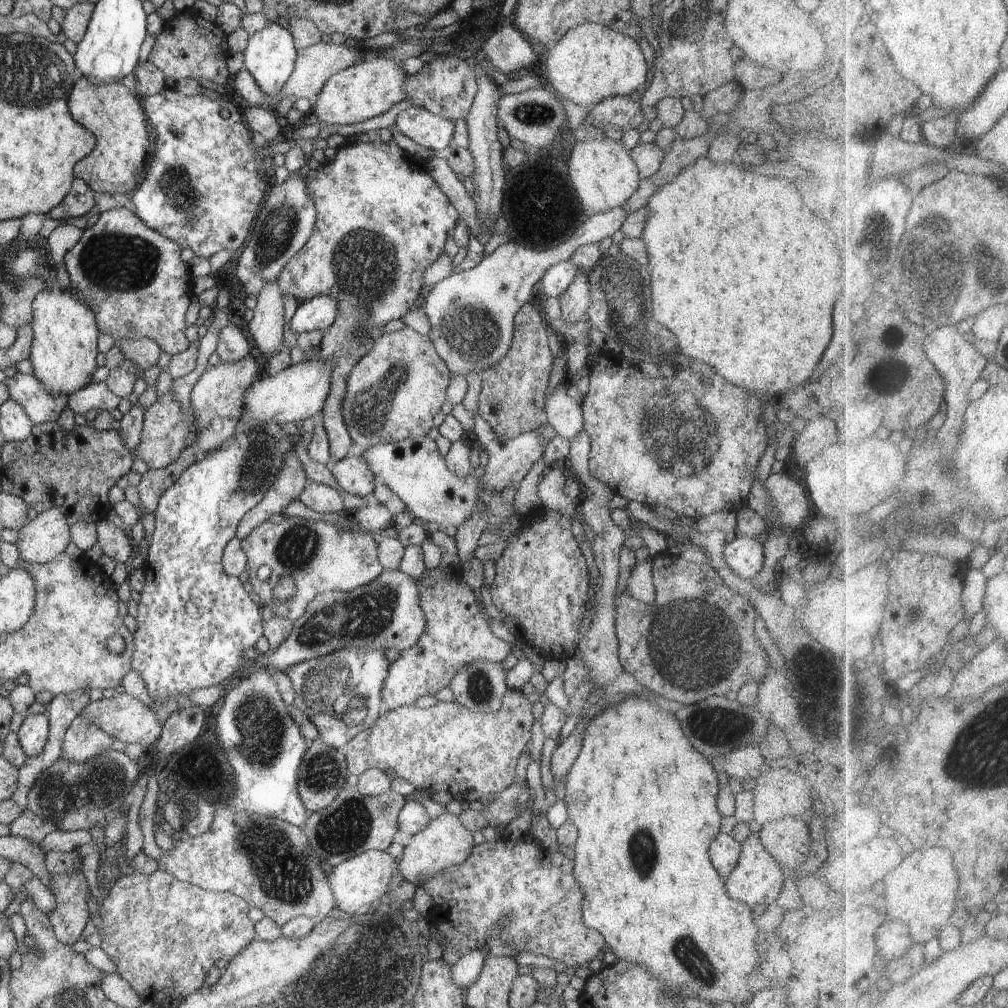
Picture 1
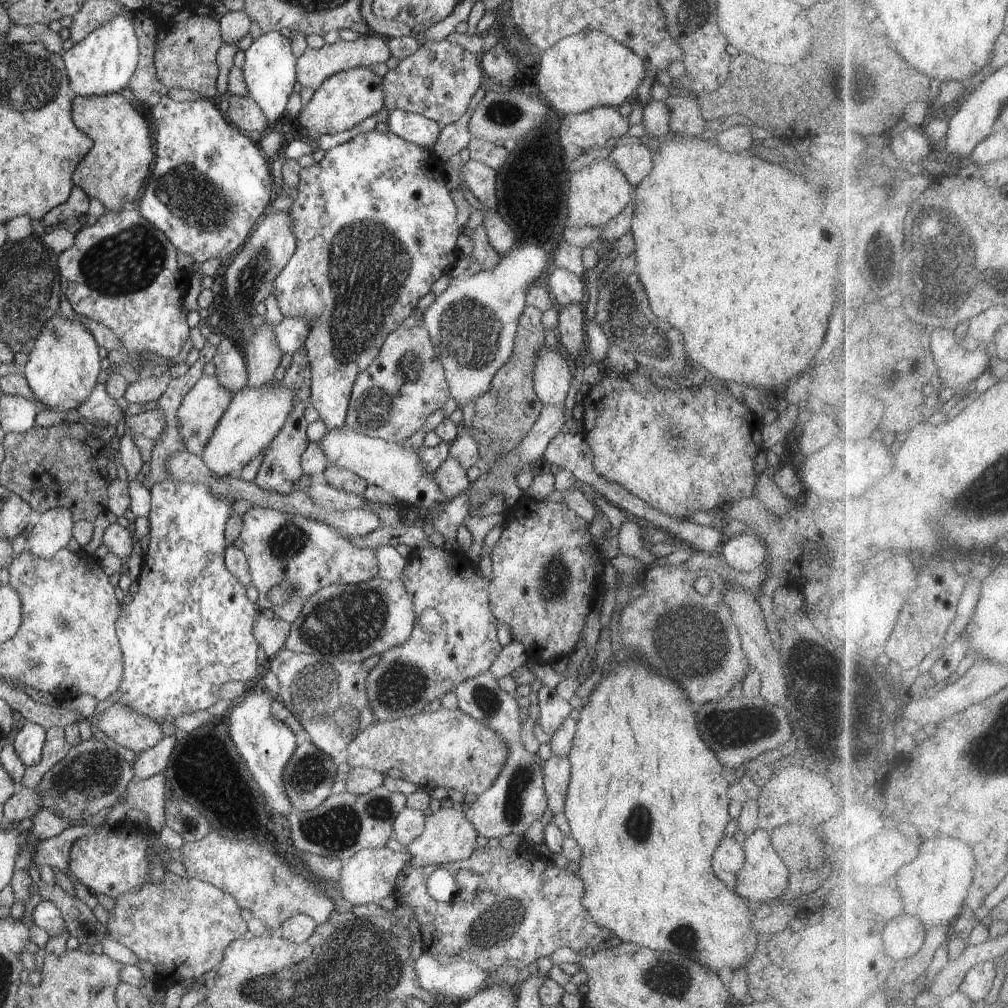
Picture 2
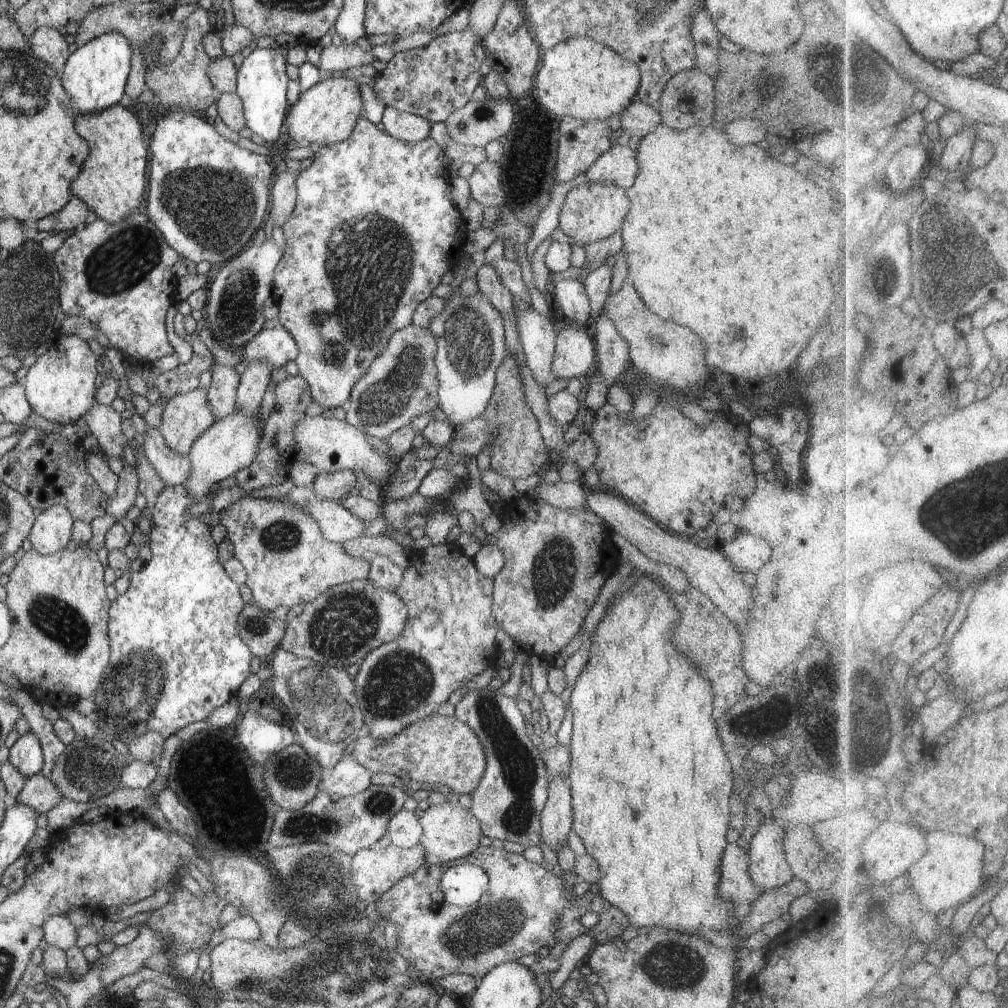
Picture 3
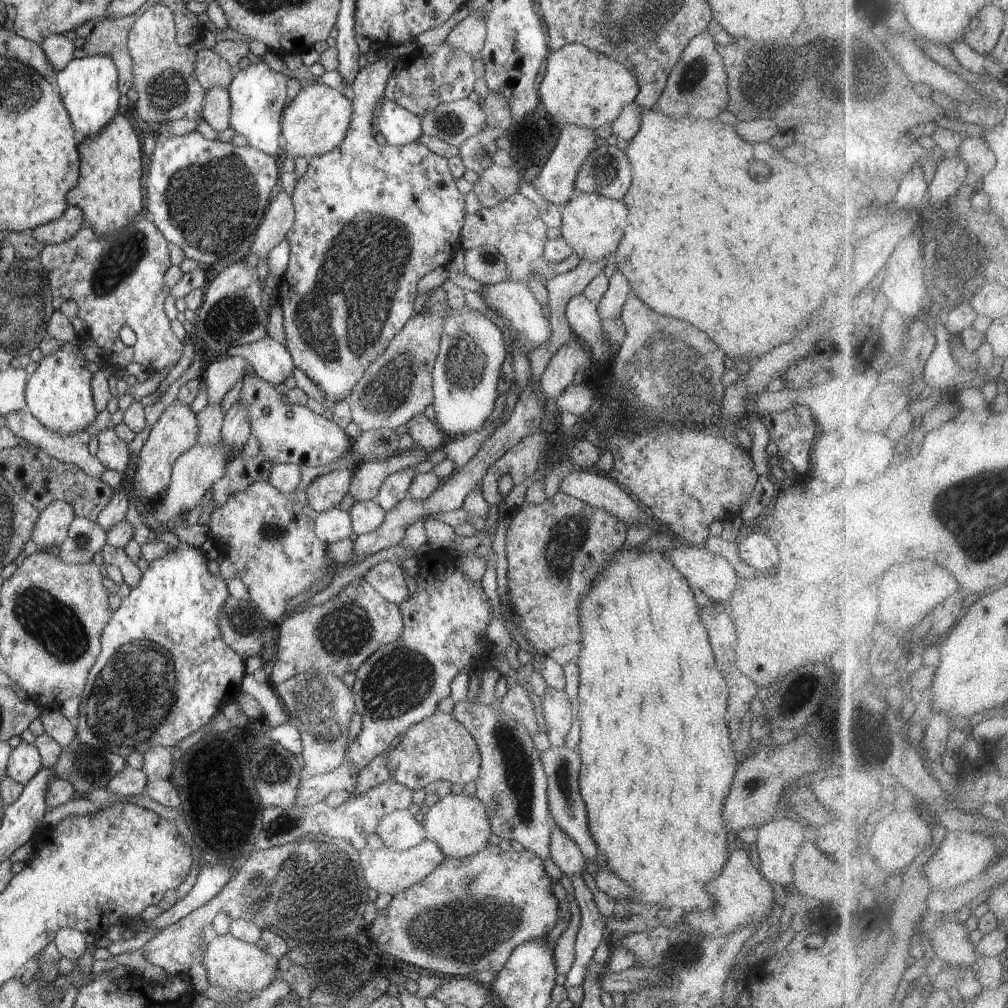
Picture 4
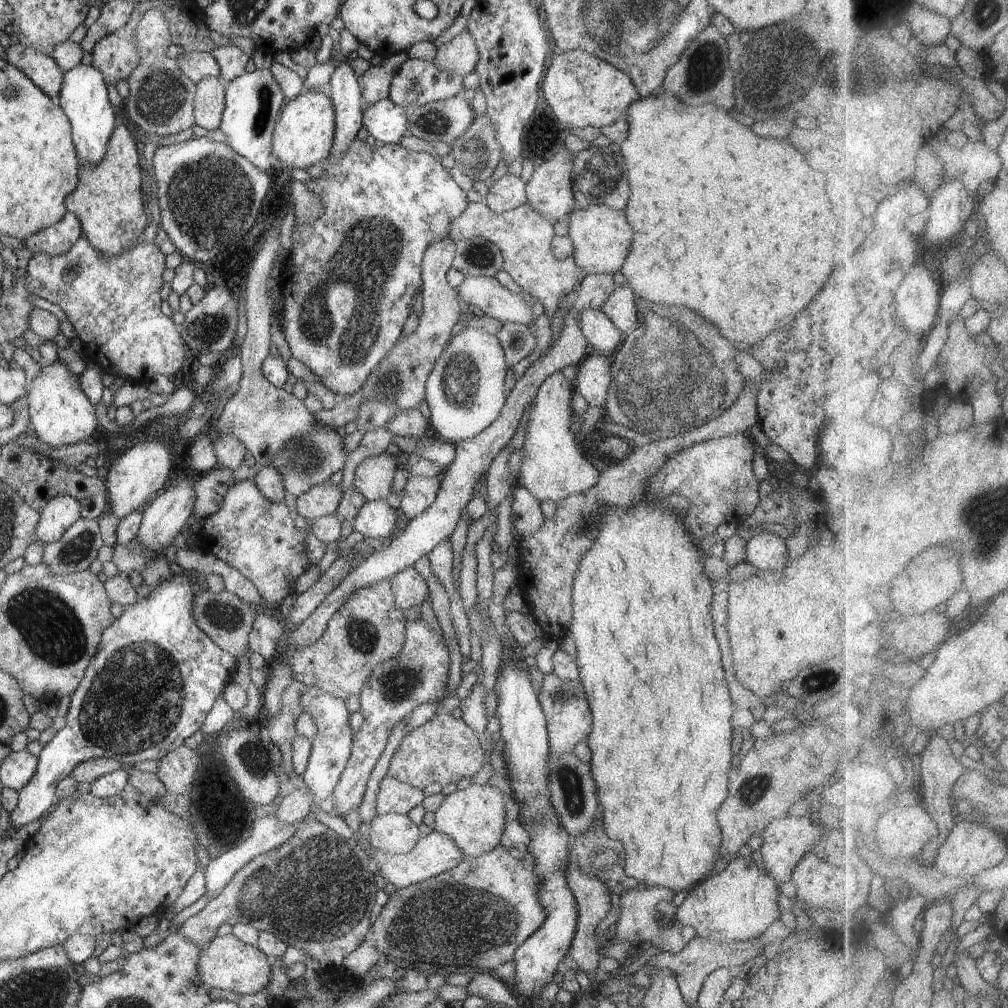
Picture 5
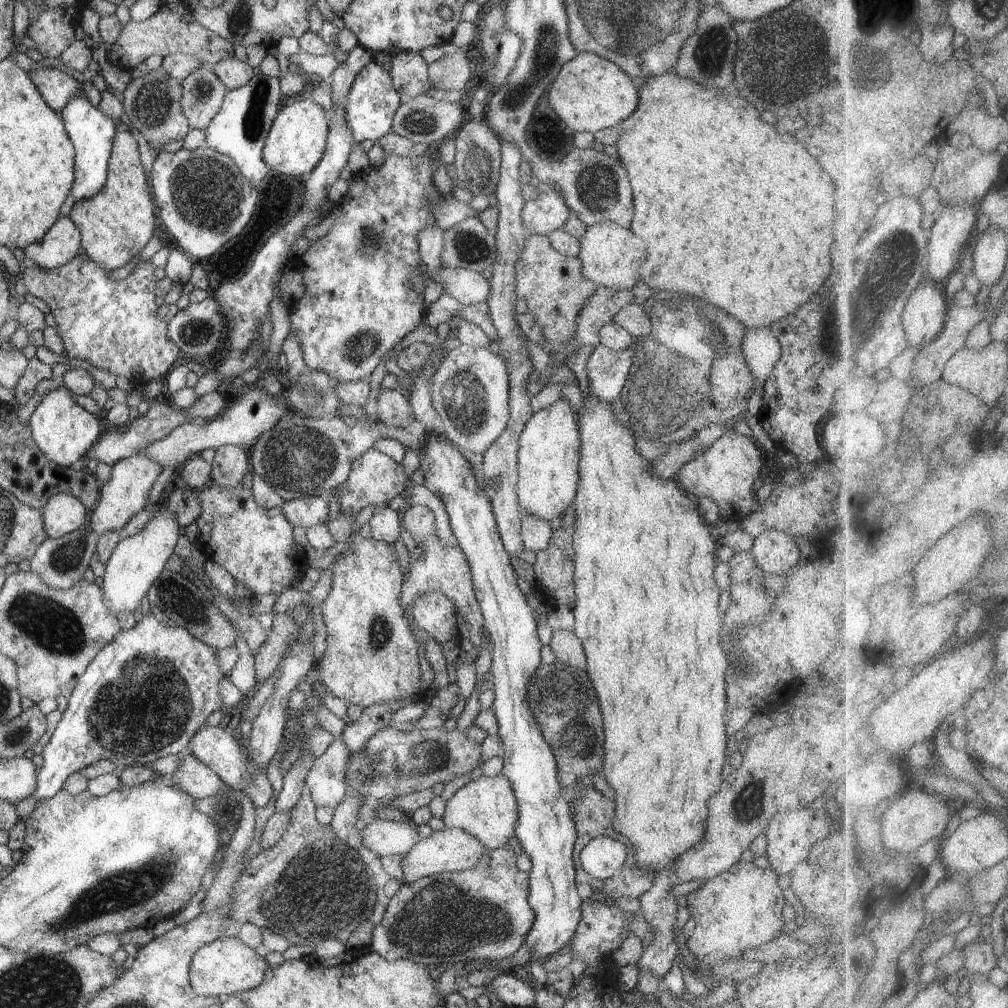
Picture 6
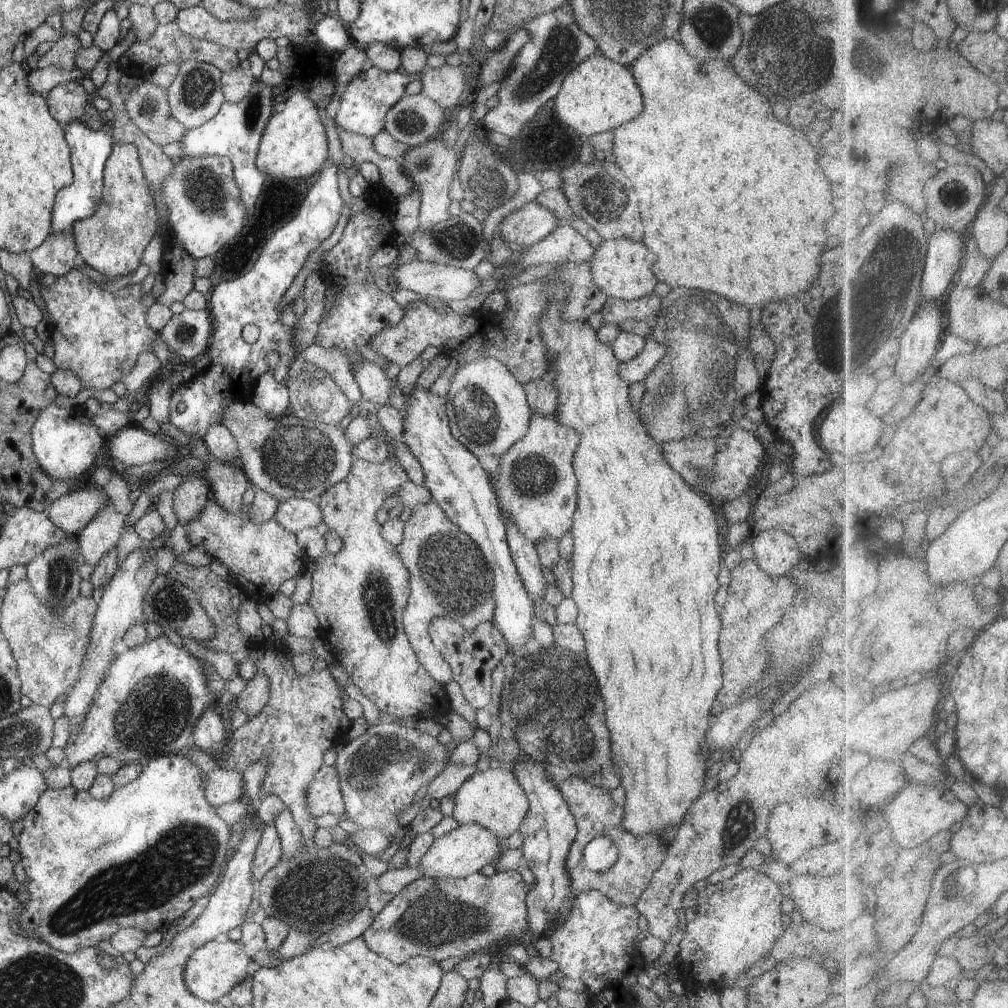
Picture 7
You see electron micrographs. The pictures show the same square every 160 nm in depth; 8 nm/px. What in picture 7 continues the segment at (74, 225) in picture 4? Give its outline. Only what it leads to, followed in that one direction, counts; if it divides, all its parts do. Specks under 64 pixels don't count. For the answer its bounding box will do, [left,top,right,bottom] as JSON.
[29,232,77,278]

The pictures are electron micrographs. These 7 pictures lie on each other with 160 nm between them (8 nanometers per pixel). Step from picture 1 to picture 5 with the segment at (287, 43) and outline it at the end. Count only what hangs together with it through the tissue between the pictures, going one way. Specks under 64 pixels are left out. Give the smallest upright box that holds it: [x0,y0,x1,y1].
[219,69,286,172]

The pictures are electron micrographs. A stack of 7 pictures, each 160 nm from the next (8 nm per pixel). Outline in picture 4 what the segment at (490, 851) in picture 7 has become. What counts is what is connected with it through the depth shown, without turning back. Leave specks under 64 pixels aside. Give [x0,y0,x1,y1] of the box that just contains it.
[360,838,446,894]

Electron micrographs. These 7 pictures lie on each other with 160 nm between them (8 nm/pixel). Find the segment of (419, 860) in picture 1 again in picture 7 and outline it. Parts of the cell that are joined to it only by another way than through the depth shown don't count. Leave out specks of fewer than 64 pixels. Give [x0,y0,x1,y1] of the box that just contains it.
[453,767,529,841]

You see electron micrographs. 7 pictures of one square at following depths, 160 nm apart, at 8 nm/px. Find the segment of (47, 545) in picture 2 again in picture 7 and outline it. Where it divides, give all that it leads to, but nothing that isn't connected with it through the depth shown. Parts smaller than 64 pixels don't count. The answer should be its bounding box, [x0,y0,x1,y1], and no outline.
[50,486,110,536]

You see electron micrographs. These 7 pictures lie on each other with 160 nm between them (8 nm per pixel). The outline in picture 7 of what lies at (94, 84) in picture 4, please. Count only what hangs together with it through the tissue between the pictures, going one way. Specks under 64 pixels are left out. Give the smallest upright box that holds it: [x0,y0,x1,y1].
[51,121,115,234]

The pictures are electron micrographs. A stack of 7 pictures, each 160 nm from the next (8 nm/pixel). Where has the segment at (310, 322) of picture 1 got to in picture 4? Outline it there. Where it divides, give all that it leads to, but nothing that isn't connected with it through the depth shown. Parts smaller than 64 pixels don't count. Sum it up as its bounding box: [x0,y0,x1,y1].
[228,336,295,386]

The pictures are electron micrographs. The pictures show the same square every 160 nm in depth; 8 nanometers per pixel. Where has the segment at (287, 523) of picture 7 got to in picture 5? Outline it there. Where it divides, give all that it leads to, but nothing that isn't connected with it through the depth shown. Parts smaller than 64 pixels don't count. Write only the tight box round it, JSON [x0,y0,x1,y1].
[296,481,343,522]

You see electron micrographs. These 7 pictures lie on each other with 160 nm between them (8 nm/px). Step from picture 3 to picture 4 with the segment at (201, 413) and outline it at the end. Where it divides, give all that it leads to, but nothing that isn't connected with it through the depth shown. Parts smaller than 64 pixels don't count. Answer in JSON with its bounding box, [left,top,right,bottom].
[131,400,198,502]

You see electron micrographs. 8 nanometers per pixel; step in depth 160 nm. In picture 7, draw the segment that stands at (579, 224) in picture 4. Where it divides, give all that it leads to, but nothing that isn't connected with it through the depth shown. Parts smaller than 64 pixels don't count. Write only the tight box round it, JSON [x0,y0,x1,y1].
[589,237,659,301]

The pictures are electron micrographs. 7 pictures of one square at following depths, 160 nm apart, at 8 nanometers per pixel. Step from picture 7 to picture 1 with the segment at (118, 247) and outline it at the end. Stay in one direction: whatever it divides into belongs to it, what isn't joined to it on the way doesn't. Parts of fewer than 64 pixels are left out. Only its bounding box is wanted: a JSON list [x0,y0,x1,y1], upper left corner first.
[67,76,152,195]

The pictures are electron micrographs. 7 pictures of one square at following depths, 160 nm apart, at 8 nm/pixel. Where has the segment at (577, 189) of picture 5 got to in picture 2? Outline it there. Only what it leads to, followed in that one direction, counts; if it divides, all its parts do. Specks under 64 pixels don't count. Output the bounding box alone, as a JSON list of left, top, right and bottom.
[607,140,653,187]

